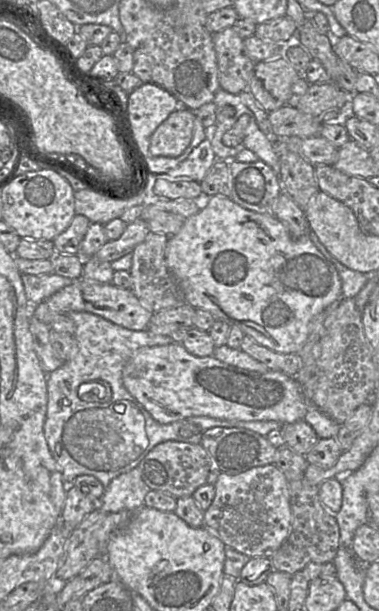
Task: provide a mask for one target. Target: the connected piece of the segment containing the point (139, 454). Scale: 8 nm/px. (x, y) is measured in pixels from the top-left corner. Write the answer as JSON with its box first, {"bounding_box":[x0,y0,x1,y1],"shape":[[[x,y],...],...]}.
{"bounding_box":[44,312,283,487],"shape":[[[70,312],[68,316],[75,324],[75,353],[60,368],[47,374],[48,403],[44,424],[49,450],[65,483],[73,484],[80,475],[93,475],[107,487],[115,477],[136,468],[156,445],[165,441],[200,445],[203,434],[211,428],[245,428],[265,436],[283,425],[277,421],[228,421],[207,416],[193,416],[170,424],[157,422],[123,385],[123,369],[140,348],[169,345],[175,341],[170,336],[126,329],[88,312]]]}

